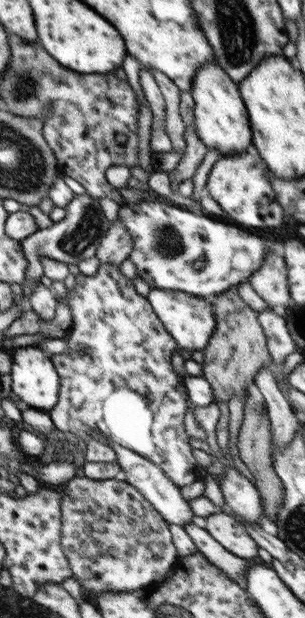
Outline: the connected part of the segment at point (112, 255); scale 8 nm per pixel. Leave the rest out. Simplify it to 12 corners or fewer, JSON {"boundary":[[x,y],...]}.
{"boundary":[[116,217],[101,239],[100,263],[120,265],[133,249],[131,234]]}

